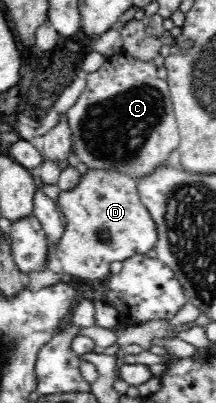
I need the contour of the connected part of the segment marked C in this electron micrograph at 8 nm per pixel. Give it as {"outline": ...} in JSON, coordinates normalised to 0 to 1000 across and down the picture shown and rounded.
{"outline":[[[579,127],[495,141],[454,174],[403,181],[398,213],[306,285],[338,342],[338,397],[389,402],[412,419],[505,417],[639,447],[713,427],[796,372],[829,367],[833,335],[773,199],[731,191],[708,149],[639,149]]]}

